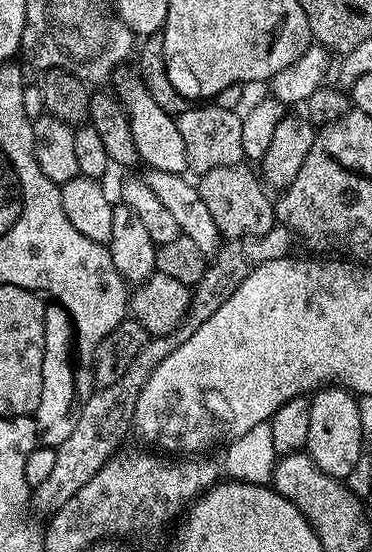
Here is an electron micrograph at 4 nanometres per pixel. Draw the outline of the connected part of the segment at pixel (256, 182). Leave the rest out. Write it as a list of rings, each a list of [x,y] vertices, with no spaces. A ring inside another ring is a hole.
[[[246,164],[212,168],[197,179],[200,196],[208,212],[212,212],[212,220],[216,220],[216,228],[223,239],[264,236],[264,232],[276,225],[275,203],[269,198],[271,195],[261,177],[249,168]]]

